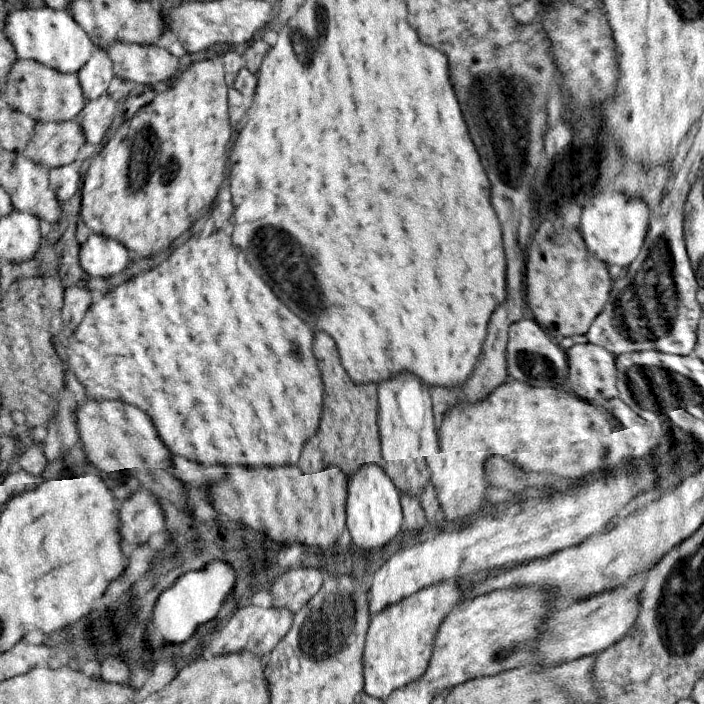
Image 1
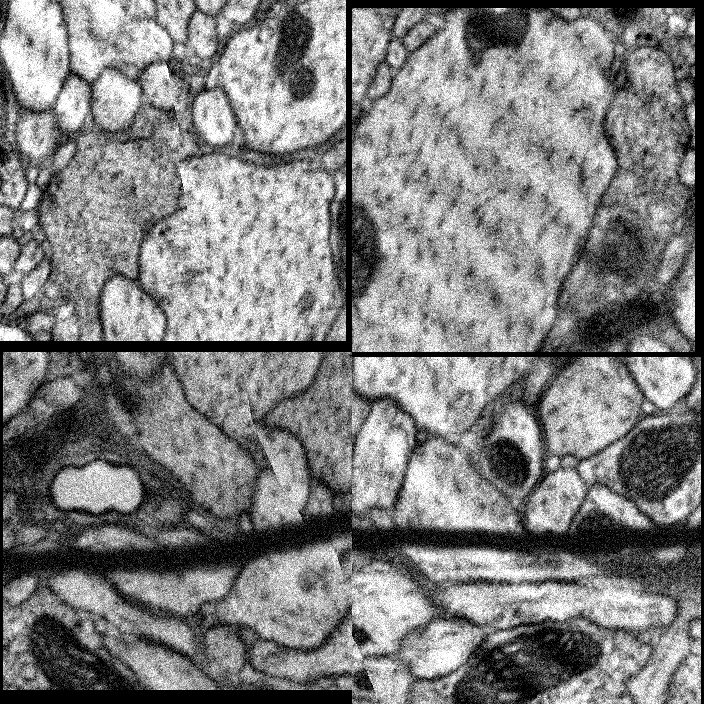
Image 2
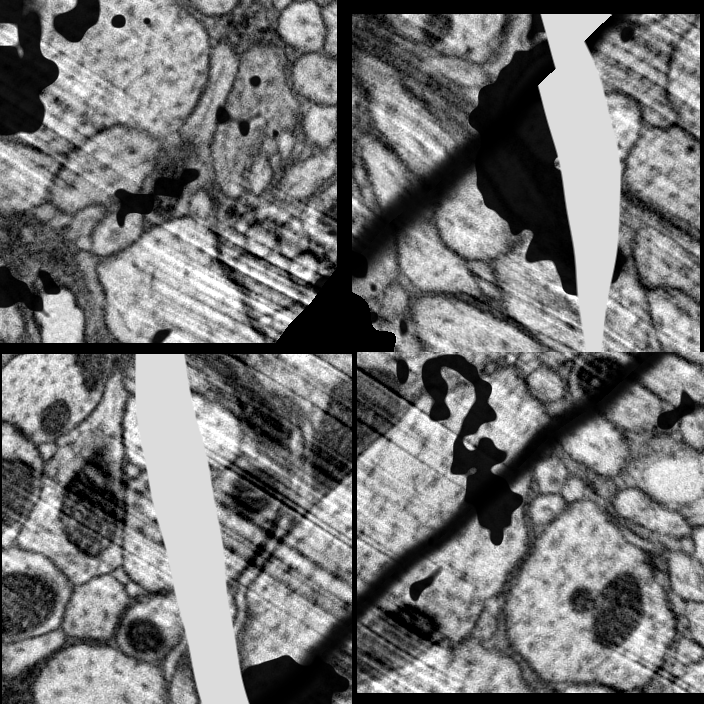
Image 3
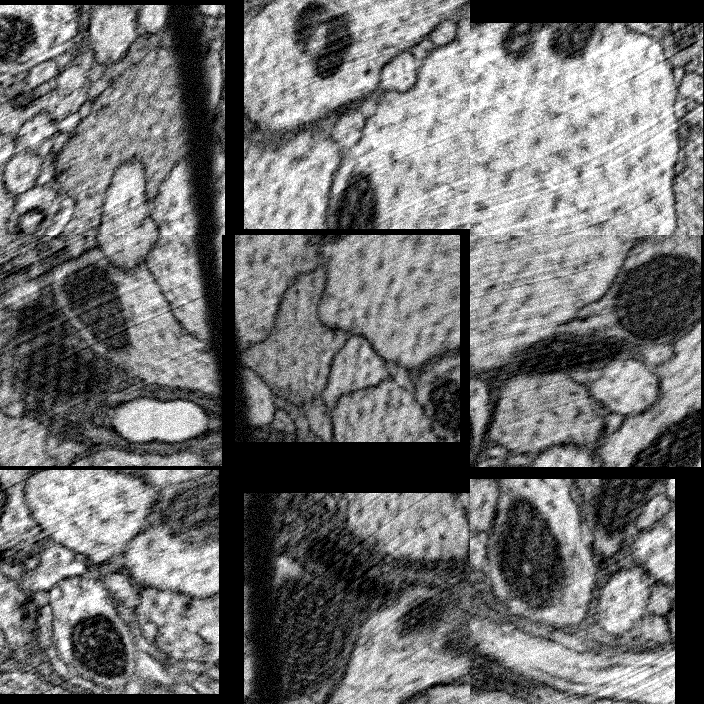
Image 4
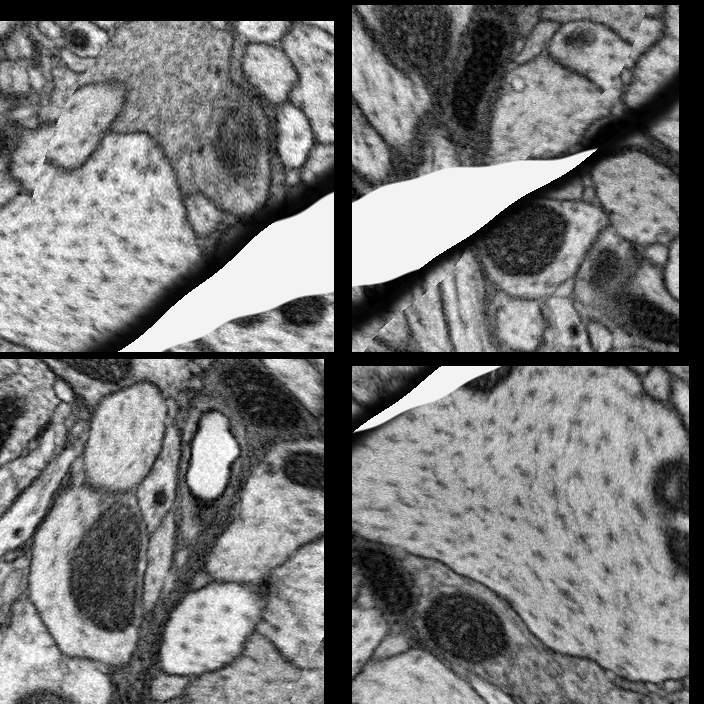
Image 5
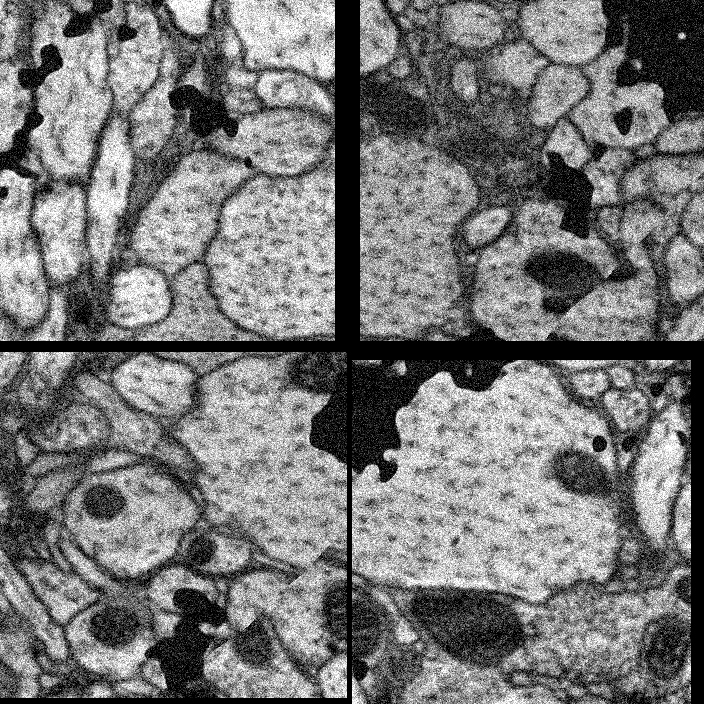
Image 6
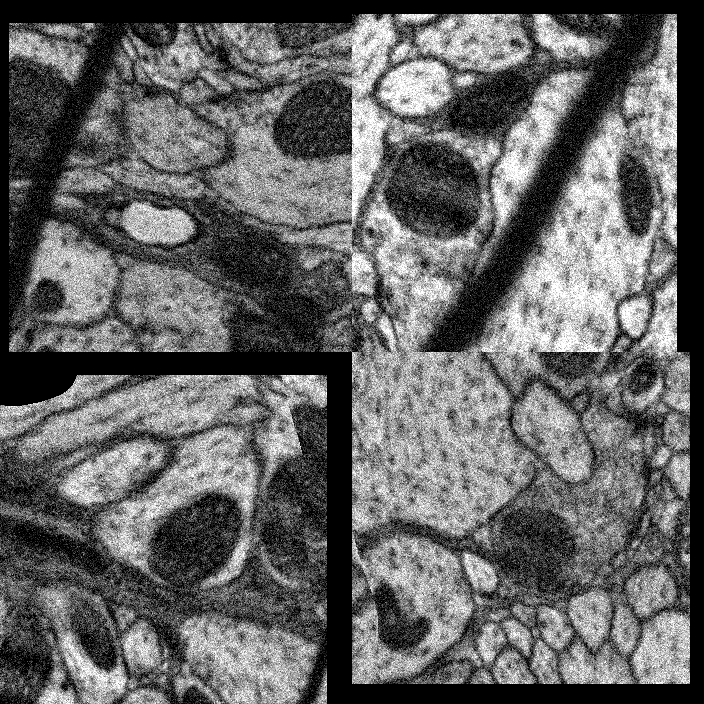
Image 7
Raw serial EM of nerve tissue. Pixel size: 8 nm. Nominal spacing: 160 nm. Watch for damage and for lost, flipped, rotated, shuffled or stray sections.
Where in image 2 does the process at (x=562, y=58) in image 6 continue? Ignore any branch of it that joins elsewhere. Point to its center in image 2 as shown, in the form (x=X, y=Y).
(x=34, y=45)

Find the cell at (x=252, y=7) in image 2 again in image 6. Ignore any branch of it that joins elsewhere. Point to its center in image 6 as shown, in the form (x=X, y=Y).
(x=686, y=277)

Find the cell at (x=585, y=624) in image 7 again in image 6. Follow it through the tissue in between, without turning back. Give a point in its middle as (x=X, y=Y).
(x=558, y=88)

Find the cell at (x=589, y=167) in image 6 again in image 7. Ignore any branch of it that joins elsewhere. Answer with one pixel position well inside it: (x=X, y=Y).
(x=544, y=664)

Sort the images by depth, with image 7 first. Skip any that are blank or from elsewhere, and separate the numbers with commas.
7, 4, 5, 2, 1, 3, 6

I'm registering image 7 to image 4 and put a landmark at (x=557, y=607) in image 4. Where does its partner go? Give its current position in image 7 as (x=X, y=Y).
(x=45, y=574)

